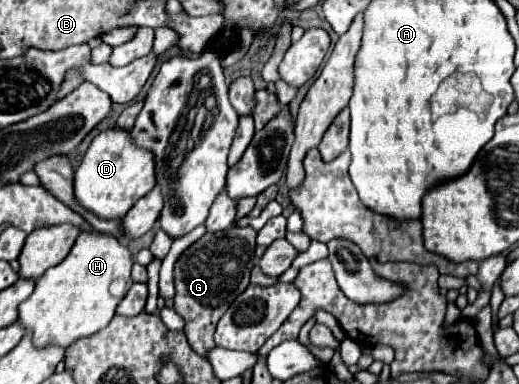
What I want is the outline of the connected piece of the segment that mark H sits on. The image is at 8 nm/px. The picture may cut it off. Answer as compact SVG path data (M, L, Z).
M82 231L68 257L36 281L34 293L18 309L18 321L34 331L32 343L36 347L58 345L66 349L76 339L94 335L110 323L118 303L132 287L132 265L132 253L124 243L104 233Z

